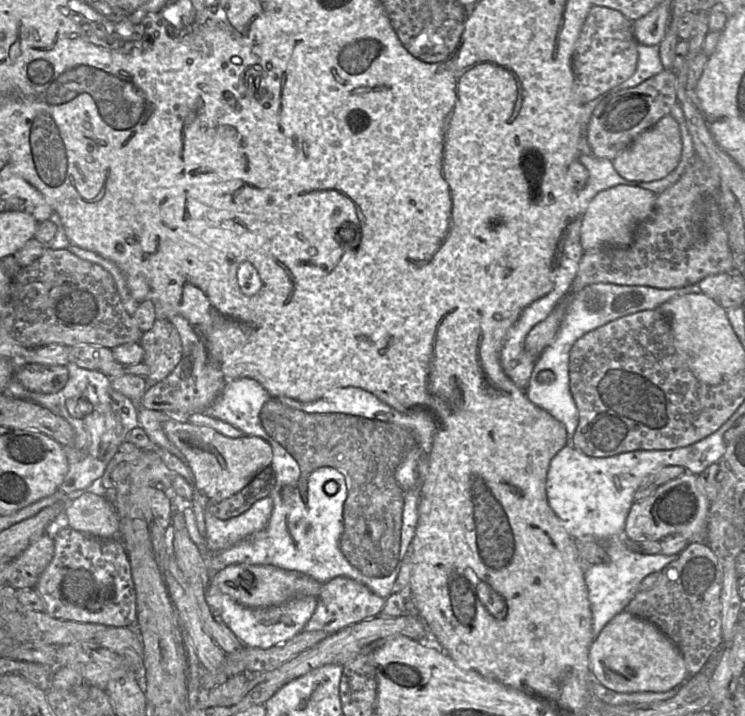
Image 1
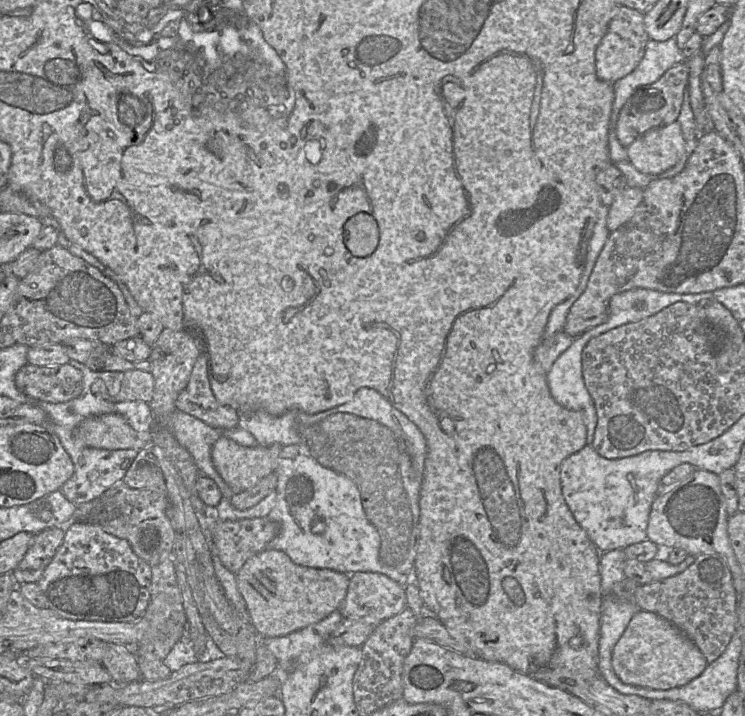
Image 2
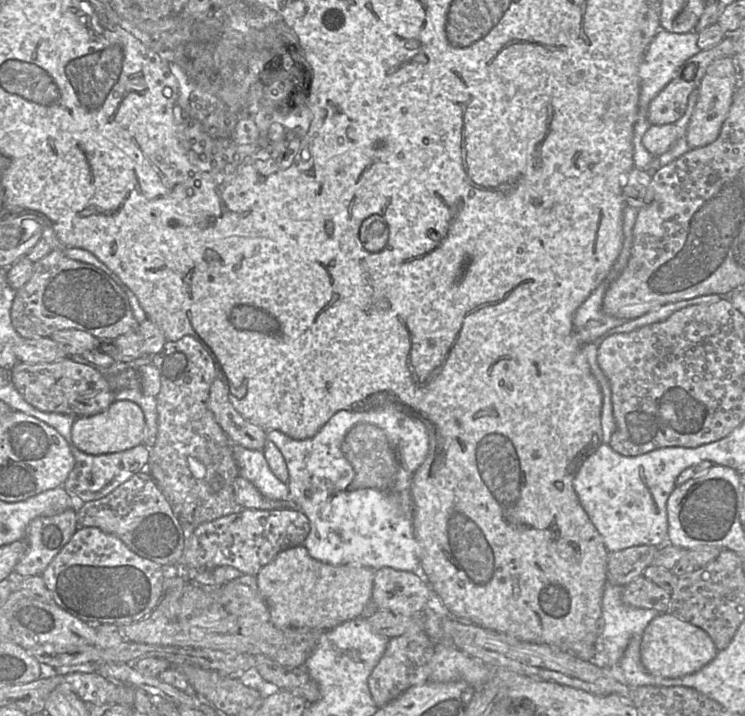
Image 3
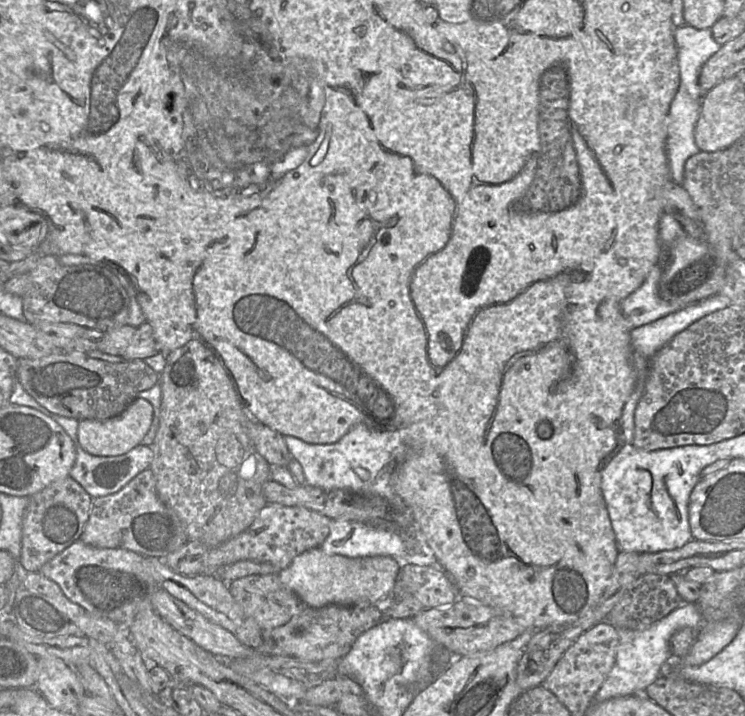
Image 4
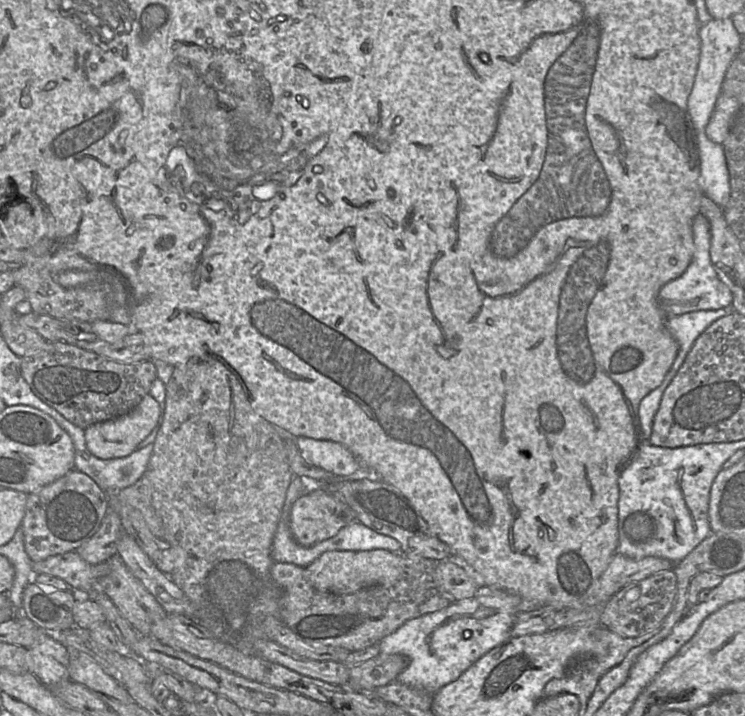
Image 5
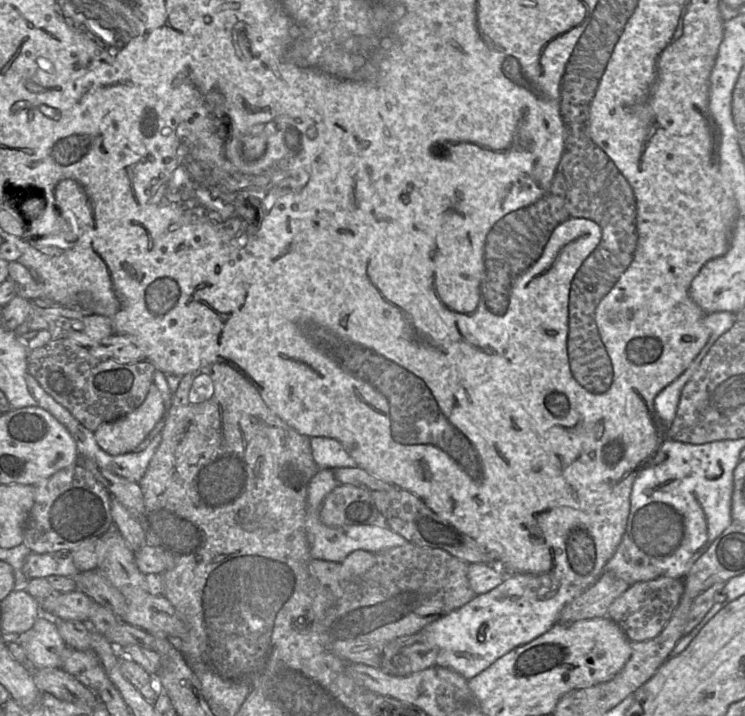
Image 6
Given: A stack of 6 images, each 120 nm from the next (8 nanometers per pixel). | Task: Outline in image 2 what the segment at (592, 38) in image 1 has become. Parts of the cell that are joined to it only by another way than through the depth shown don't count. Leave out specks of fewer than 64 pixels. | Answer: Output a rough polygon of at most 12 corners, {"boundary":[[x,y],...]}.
{"boundary":[[618,6],[595,52],[599,79],[615,83],[641,61],[645,13]]}

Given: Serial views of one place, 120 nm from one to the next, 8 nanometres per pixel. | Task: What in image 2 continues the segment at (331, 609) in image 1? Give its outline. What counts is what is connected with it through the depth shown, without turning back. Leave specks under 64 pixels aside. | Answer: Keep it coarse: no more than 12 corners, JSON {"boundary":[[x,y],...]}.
{"boundary":[[350,575],[344,619],[384,621],[407,607],[405,585]]}

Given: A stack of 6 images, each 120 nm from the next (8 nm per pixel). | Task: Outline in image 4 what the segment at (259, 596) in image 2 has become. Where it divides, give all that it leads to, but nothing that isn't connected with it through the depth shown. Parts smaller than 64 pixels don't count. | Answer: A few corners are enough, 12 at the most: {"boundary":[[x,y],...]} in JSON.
{"boundary":[[312,548],[278,576],[311,607],[385,597],[402,562]]}

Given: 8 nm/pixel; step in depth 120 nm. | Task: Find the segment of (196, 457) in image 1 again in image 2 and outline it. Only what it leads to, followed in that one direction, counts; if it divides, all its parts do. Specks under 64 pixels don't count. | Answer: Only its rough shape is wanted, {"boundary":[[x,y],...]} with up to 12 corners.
{"boundary":[[222,435],[211,459],[235,494],[276,472],[278,444]]}

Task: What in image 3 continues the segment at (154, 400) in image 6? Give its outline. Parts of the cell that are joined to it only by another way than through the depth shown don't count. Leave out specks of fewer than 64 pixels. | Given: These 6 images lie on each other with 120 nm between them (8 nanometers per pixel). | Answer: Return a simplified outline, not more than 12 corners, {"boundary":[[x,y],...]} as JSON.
{"boundary":[[129,400],[76,418],[73,444],[90,455],[143,444],[145,417]]}

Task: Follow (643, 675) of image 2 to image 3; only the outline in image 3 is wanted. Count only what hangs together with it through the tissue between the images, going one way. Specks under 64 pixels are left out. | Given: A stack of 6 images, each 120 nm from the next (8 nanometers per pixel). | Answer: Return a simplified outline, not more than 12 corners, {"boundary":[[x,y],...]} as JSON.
{"boundary":[[671,613],[640,635],[642,665],[663,678],[718,653],[706,631]]}

